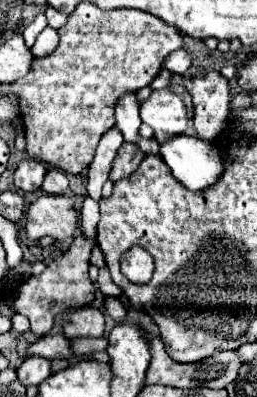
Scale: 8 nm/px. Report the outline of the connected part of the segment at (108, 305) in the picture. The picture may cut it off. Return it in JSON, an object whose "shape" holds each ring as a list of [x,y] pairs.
{"shape":[[[104,297],[104,309],[106,309],[106,313],[108,313],[112,319],[116,319],[118,323],[124,319],[126,309],[124,309],[124,305],[120,303],[120,299],[116,299],[116,297]]]}

